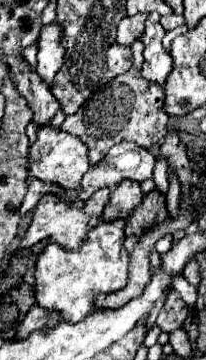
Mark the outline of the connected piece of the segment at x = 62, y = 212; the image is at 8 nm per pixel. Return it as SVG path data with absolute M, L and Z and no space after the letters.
M99 189L97 193L93 193L93 195L83 203L83 207L75 207L75 205L71 205L71 203L65 203L61 197L57 197L57 195L53 195L53 193L47 193L47 195L39 201L39 205L35 207L33 221L31 221L29 229L27 229L27 235L25 235L23 241L21 241L21 247L31 247L31 245L35 245L37 241L51 239L51 241L59 243L61 247L65 247L65 249L69 249L69 251L79 249L79 247L87 241L89 231L93 229L93 227L89 225L91 217L97 217L99 223L101 223L103 209L105 209L105 205L109 203L109 193L111 193L109 189Z

